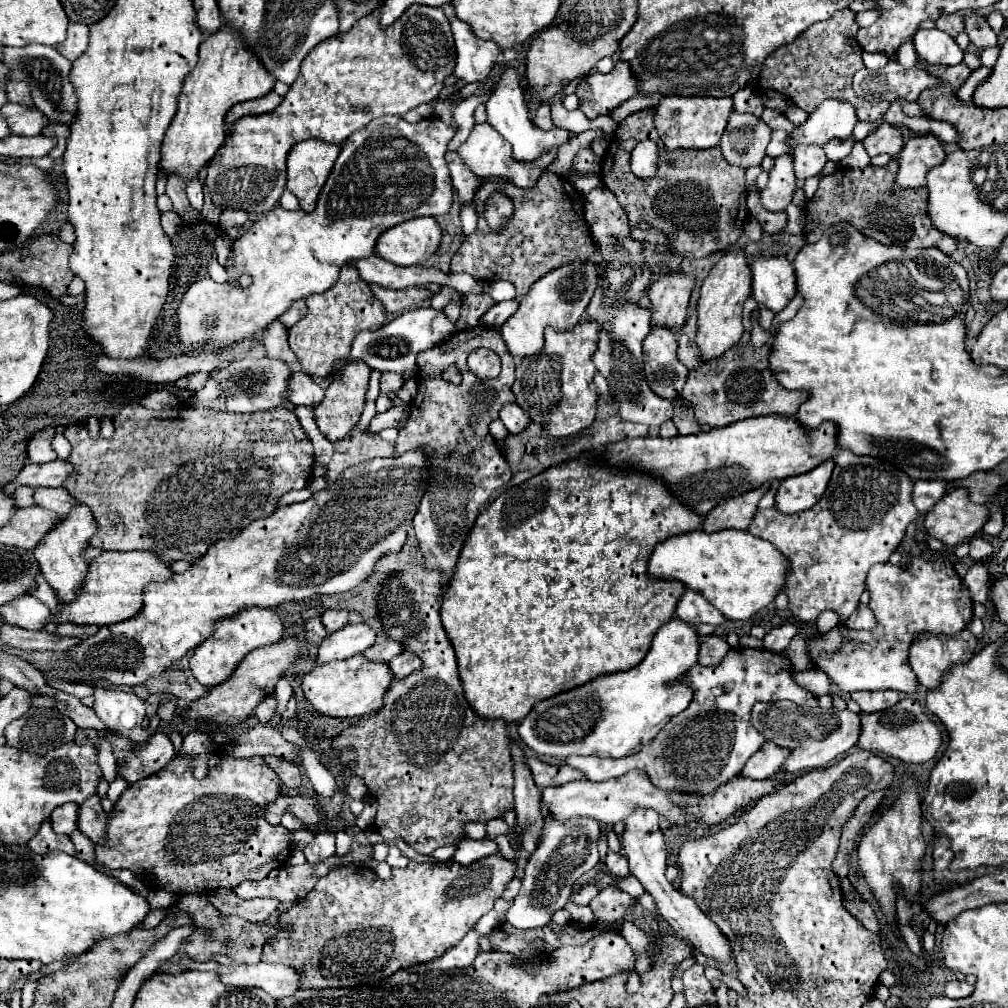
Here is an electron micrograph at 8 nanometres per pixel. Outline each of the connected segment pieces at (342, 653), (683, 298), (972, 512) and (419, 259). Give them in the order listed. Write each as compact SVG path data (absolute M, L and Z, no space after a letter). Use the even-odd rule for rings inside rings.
M360 622L360 624L346 624L344 628L326 636L326 640L318 648L318 664L326 664L332 660L346 660L354 654L364 652L376 640L376 632Z
M686 272L662 274L650 288L652 324L680 328L686 320L690 294L694 290L696 276Z
M966 488L950 490L924 518L926 532L944 544L970 540L988 522L988 506L970 502Z
M414 218L384 232L378 240L376 256L398 266L416 266L424 264L438 250L440 240L442 230L436 218Z

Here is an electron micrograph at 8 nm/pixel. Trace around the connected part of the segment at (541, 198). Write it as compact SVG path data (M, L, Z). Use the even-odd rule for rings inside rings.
M542 174L534 188L518 188L508 182L482 186L474 196L474 204L478 210L478 226L456 250L450 272L466 272L484 282L508 280L516 286L516 294L524 296L550 270L572 260L586 260L596 250L590 234L584 232L584 196L566 178L556 174ZM494 192L506 194L514 204L514 214L500 232L490 230L484 220L486 200Z

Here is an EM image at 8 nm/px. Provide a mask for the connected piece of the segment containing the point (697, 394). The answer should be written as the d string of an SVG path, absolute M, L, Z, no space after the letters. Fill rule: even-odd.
M736 344L726 350L720 360L704 362L698 370L691 370L680 397L692 407L697 422L700 425L707 424L711 428L721 428L752 416L796 414L800 404L808 400L808 392L782 388L782 384L778 384L774 372L770 370L770 354L770 344Z

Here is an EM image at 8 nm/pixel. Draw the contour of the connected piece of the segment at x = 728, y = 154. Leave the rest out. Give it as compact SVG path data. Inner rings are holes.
M732 112L720 142L722 154L734 166L758 166L766 156L770 134L772 130L758 116Z

